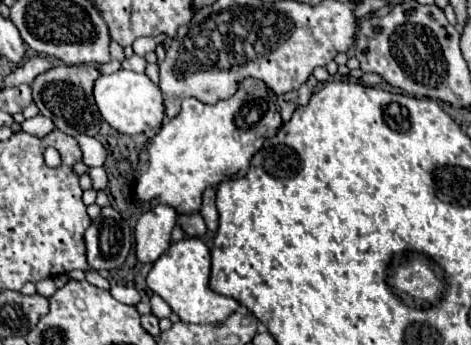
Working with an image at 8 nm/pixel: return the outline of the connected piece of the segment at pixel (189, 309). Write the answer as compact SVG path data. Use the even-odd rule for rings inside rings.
M183 238L173 242L153 264L147 274L147 286L159 294L171 310L179 316L181 322L189 324L219 324L227 316L231 316L239 304L233 298L215 294L209 288L209 270L211 270L211 254L209 248L199 238Z

